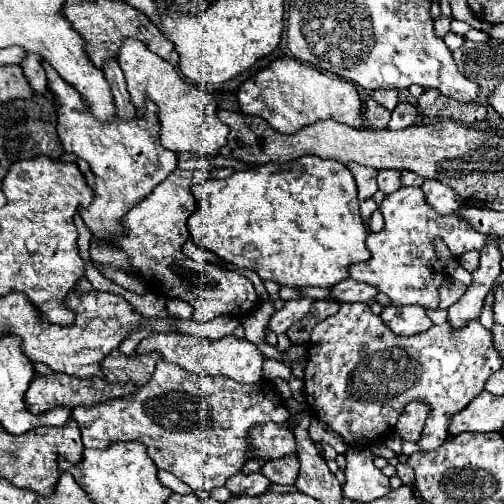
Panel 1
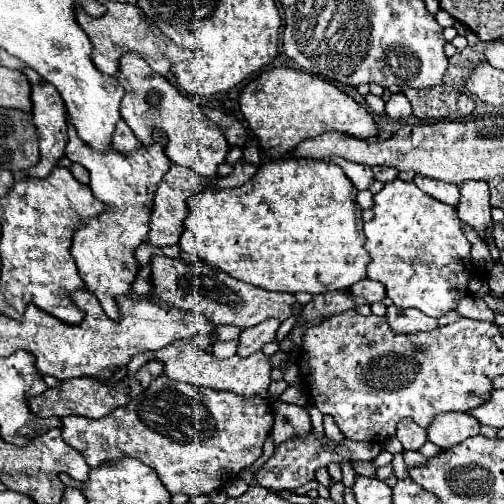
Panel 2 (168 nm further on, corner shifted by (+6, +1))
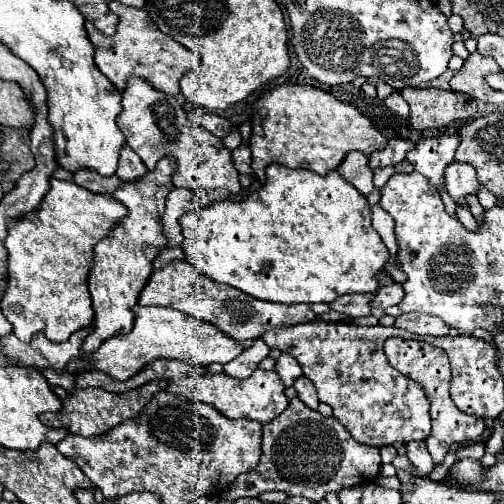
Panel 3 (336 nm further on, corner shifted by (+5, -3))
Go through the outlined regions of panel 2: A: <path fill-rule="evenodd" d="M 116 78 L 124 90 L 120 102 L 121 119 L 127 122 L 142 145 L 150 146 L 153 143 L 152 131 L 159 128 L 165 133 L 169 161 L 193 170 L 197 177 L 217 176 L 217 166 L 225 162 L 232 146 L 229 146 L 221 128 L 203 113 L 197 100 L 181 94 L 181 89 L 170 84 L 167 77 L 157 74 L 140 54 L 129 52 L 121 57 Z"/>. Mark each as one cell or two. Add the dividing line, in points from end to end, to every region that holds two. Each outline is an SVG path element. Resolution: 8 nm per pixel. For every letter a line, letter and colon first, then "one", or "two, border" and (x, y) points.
A: one

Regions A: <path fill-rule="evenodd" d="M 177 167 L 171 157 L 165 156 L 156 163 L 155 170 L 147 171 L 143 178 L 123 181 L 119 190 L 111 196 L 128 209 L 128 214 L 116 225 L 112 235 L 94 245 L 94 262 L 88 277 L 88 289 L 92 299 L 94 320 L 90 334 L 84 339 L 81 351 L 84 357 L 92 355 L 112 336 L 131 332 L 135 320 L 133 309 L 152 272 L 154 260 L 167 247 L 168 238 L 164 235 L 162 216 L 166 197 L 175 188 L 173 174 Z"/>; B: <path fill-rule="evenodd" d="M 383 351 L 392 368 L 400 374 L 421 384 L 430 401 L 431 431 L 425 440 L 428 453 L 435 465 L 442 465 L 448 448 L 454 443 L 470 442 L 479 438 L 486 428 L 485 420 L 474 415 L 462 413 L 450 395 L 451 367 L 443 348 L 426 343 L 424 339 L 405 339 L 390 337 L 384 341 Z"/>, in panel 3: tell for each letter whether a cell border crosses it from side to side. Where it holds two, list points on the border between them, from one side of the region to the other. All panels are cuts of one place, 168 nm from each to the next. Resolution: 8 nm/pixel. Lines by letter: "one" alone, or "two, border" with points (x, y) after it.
A: one
B: one

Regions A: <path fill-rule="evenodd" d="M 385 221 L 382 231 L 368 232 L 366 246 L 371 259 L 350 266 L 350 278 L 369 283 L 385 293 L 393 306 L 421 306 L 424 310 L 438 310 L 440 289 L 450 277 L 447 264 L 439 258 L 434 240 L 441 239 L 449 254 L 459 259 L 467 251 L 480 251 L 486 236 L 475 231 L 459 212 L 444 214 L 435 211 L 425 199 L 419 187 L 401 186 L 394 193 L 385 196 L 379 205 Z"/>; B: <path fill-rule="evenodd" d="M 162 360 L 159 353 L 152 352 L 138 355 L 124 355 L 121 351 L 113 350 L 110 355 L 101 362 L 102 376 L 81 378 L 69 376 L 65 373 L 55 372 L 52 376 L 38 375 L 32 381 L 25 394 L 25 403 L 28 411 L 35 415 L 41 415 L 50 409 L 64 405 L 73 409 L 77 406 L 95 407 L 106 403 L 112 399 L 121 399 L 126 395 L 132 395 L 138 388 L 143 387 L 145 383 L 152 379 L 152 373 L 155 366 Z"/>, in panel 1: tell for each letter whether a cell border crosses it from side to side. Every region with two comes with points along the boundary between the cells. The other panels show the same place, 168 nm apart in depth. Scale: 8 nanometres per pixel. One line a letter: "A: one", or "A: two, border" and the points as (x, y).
A: one
B: one

